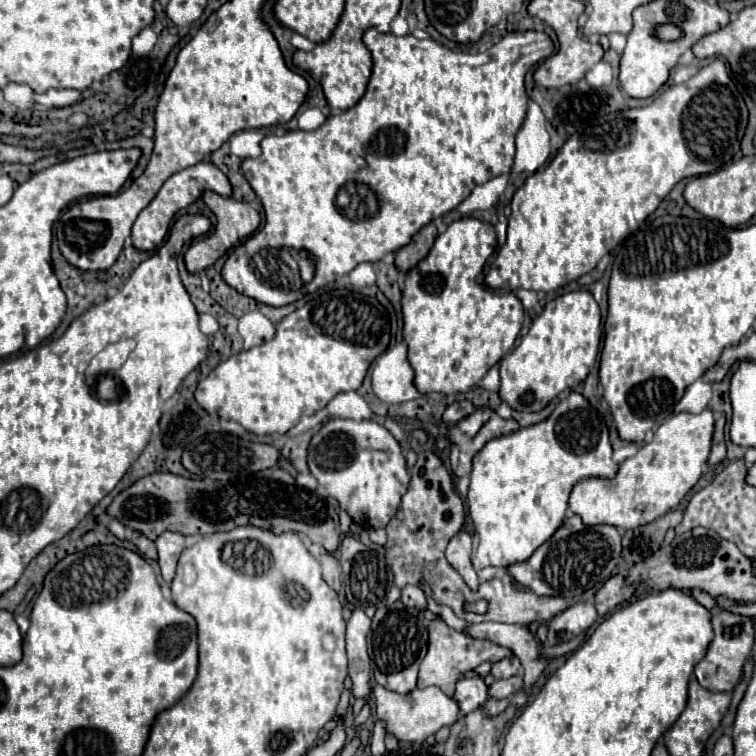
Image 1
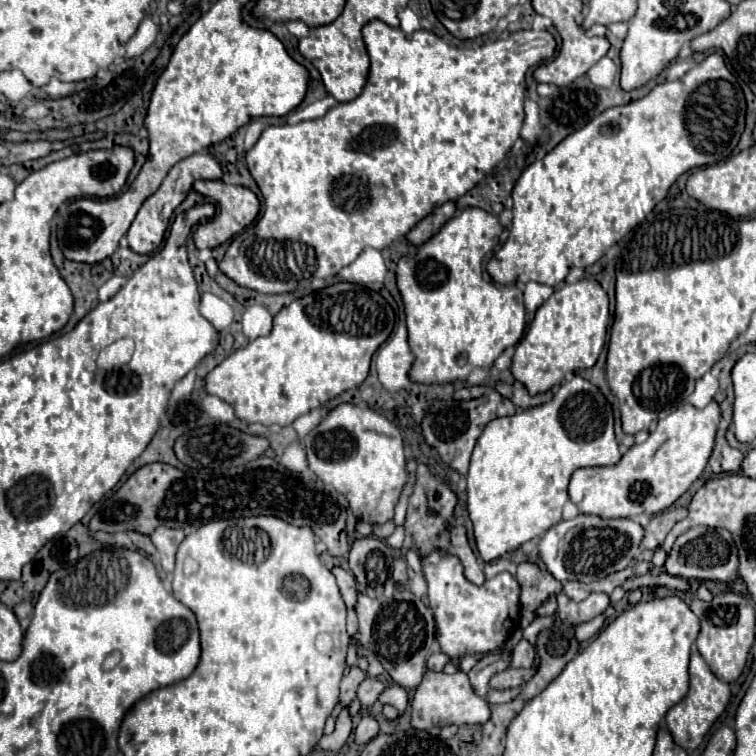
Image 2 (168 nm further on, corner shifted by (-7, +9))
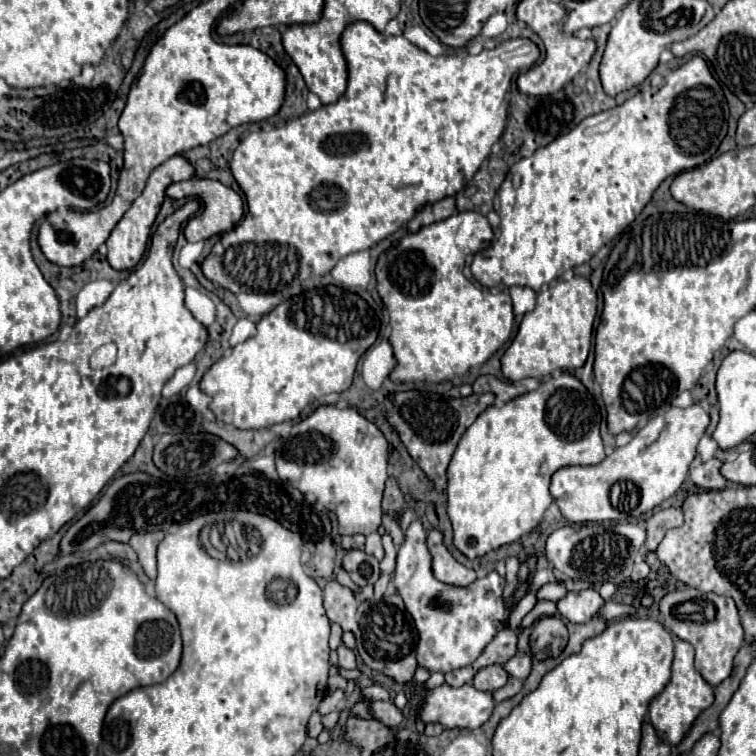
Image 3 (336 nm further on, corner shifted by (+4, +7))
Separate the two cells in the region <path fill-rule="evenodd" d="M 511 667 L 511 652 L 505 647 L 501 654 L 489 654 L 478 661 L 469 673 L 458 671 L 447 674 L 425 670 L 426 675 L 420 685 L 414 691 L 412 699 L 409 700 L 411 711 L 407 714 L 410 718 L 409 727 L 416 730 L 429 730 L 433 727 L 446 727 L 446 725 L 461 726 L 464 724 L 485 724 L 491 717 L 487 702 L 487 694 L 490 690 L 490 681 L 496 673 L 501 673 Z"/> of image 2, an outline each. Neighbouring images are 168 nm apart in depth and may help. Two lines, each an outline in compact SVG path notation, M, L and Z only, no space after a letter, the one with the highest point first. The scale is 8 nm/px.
M505 647L501 654L489 654L478 661L468 674L472 690L478 697L487 697L490 690L490 681L496 673L501 673L505 669L511 667L511 652Z
M425 670L426 675L420 685L414 691L412 699L409 700L411 711L407 714L410 718L409 727L416 730L429 730L433 727L446 727L446 725L461 726L464 724L485 724L491 717L490 708L487 699L478 697L472 685L468 674L464 671L447 674L443 672L434 672Z

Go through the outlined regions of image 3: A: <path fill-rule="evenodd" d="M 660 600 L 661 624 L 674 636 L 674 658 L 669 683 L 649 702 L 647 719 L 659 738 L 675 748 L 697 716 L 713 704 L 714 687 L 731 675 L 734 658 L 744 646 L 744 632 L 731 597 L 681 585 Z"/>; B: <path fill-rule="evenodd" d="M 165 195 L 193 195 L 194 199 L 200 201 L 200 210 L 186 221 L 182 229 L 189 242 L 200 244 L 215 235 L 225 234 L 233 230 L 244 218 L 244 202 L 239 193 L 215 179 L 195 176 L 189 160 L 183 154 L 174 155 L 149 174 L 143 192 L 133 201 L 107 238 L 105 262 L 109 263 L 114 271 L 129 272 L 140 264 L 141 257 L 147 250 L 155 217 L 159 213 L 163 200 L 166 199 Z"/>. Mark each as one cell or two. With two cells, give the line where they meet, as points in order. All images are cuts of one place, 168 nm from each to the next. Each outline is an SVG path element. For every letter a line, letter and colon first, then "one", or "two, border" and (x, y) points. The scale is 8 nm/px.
A: two, border (674, 638), (680, 638), (690, 644), (694, 652), (694, 668), (713, 687)
B: two, border (194, 176), (173, 182), (164, 191), (165, 194)

